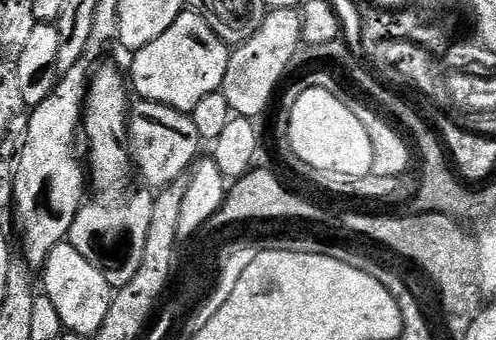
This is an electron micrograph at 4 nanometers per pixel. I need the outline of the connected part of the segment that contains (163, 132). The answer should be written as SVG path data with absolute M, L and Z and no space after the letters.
M138 101L131 106L128 116L128 146L137 174L139 171L147 183L143 184L150 189L161 189L193 168L204 141L200 133L196 133L194 120L187 112L168 105Z

